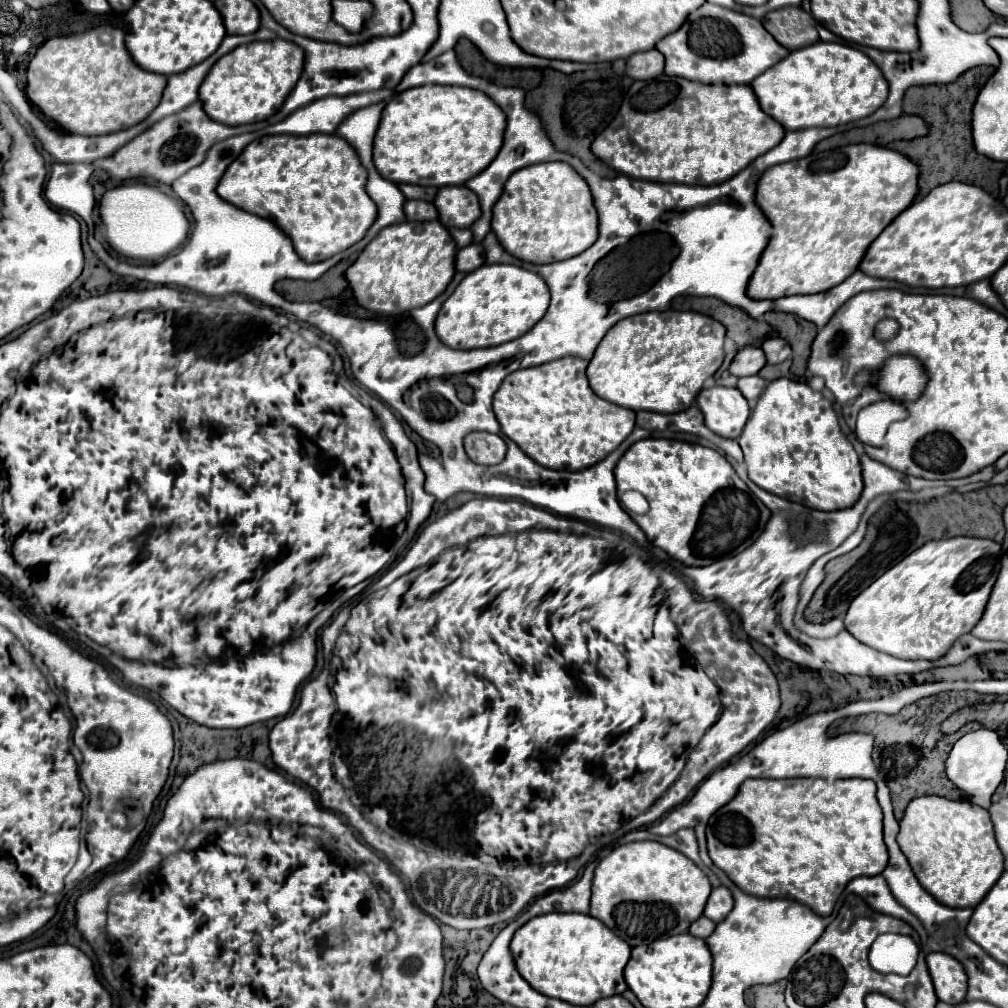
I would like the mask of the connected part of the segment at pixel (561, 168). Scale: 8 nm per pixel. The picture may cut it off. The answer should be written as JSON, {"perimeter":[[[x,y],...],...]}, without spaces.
{"perimeter":[[[547,162],[517,170],[493,206],[491,228],[511,256],[551,264],[581,254],[597,240],[597,210],[587,182],[567,164]]]}

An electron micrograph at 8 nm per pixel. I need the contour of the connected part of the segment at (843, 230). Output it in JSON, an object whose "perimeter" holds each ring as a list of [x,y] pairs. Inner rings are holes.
{"perimeter":[[[851,144],[837,148],[831,158],[817,158],[811,154],[801,160],[771,166],[757,182],[755,204],[761,208],[771,224],[767,248],[761,254],[753,278],[749,280],[747,294],[753,300],[777,300],[793,294],[825,292],[851,276],[867,250],[867,246],[881,234],[881,230],[907,206],[917,194],[919,168],[895,150],[873,144]]]}

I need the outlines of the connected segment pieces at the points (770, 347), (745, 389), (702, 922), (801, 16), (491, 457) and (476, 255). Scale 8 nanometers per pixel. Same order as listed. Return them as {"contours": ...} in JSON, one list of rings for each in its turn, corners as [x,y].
{"contours":[[[[769,338],[763,342],[763,352],[765,352],[765,358],[767,358],[767,364],[779,364],[783,362],[789,354],[791,354],[791,348],[785,340],[781,338]]],[[[747,376],[747,378],[739,378],[737,388],[741,390],[741,394],[747,400],[757,400],[765,388],[765,380],[759,376]]],[[[701,916],[701,918],[697,918],[697,922],[693,922],[691,926],[689,926],[689,934],[693,934],[693,936],[697,936],[697,938],[709,938],[709,934],[715,930],[715,924],[709,920],[709,918],[705,918],[705,916]]],[[[779,8],[761,18],[765,30],[787,50],[805,48],[819,40],[817,22],[803,8]]],[[[471,432],[465,436],[465,452],[477,464],[499,464],[505,458],[507,446],[499,434],[491,432]]],[[[469,244],[461,250],[457,250],[457,256],[455,256],[455,268],[459,272],[473,272],[477,270],[479,266],[483,266],[485,260],[483,260],[483,246],[481,244]]]]}

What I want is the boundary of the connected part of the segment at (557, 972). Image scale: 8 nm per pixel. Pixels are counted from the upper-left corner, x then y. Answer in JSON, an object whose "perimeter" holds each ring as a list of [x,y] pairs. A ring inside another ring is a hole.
{"perimeter":[[[549,912],[535,916],[515,932],[509,948],[517,972],[545,996],[569,1004],[591,1006],[601,998],[627,990],[623,968],[631,948],[589,914]]]}

